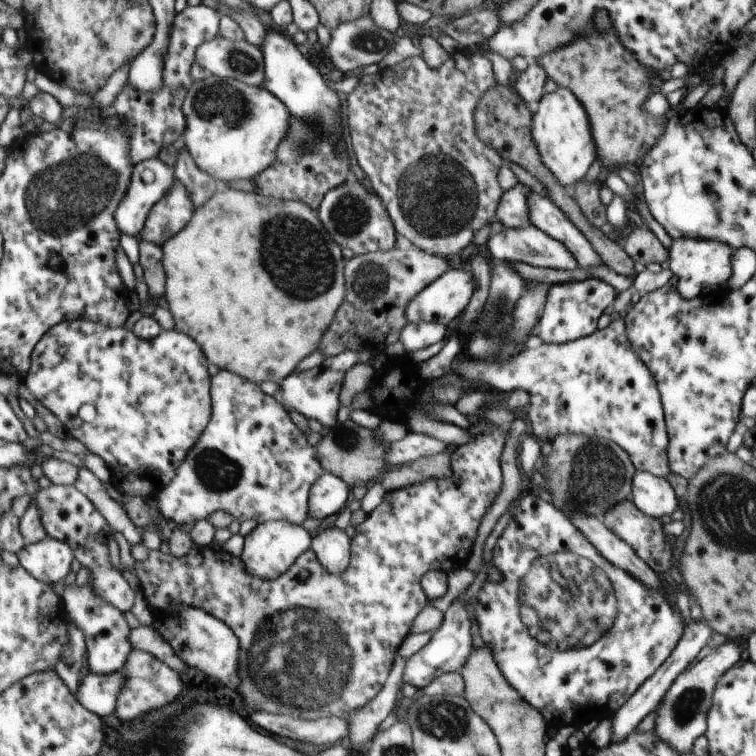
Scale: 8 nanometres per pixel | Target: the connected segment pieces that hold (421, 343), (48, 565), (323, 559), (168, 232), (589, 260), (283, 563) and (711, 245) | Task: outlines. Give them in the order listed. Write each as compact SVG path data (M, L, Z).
M421 321L418 323L407 323L402 328L399 341L404 346L405 352L427 348L435 342L446 337L447 327L434 322Z
M49 536L41 542L26 544L17 556L21 566L37 580L50 585L63 581L71 572L76 558L74 550L67 543Z
M328 526L311 539L311 551L328 573L339 575L348 565L350 538L343 529Z
M177 181L150 212L139 241L163 246L190 223L195 211L190 190Z
M530 192L528 200L530 201L529 224L567 247L579 268L603 265L589 241L547 197Z
M276 520L257 523L251 534L244 537L241 560L246 564L247 572L260 579L274 579L282 575L309 548L309 534L302 525L290 521Z
M688 238L671 239L665 266L672 272L674 287L683 298L694 299L703 288L721 284L731 276L731 255L733 249L719 241L695 240Z

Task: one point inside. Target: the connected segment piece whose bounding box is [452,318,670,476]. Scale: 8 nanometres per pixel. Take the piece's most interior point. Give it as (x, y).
(596, 384)

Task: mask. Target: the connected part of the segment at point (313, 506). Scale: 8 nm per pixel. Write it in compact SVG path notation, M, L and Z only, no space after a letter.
M323 473L309 492L309 516L321 521L329 514L337 514L347 502L349 490L345 482L331 473Z

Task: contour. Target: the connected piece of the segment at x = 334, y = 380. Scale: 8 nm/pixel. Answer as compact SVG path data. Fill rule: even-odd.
M343 350L339 354L325 357L319 366L300 372L291 372L277 383L276 393L280 395L280 404L288 411L294 410L305 419L317 420L321 426L330 429L337 423L336 414L339 408L338 396L346 370L357 363L372 364L372 358L377 355L370 351Z

